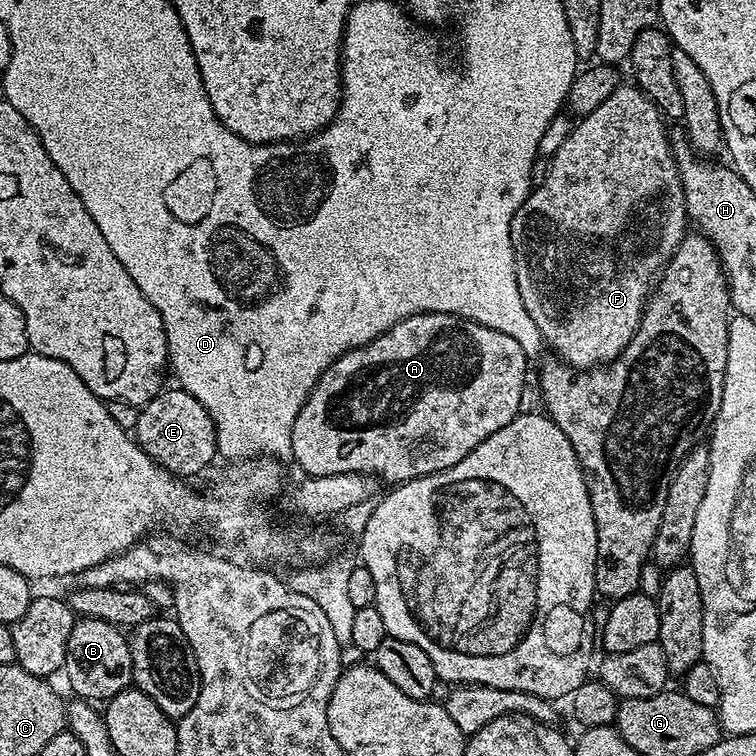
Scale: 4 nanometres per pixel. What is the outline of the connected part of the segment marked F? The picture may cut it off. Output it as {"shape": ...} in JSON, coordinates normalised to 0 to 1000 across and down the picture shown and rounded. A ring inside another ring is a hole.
{"shape":[[[831,108],[821,110],[812,124],[807,124],[807,130],[802,130],[802,135],[791,140],[791,146],[761,160],[754,183],[749,183],[743,194],[724,213],[725,229],[721,230],[720,239],[716,243],[713,239],[705,247],[677,290],[675,315],[683,337],[683,366],[685,389],[690,389],[690,405],[696,405],[696,415],[706,421],[706,431],[712,431],[716,451],[724,459],[726,455],[735,464],[731,467],[759,488],[776,489],[803,484],[820,472],[823,463],[828,463],[833,447],[839,447],[844,437],[857,393],[862,390],[870,366],[877,361],[884,343],[894,335],[894,327],[906,315],[905,300],[911,300],[913,290],[905,266],[902,235],[889,202],[886,175],[878,171],[878,164],[881,165],[881,159],[873,144],[848,116]]]}

